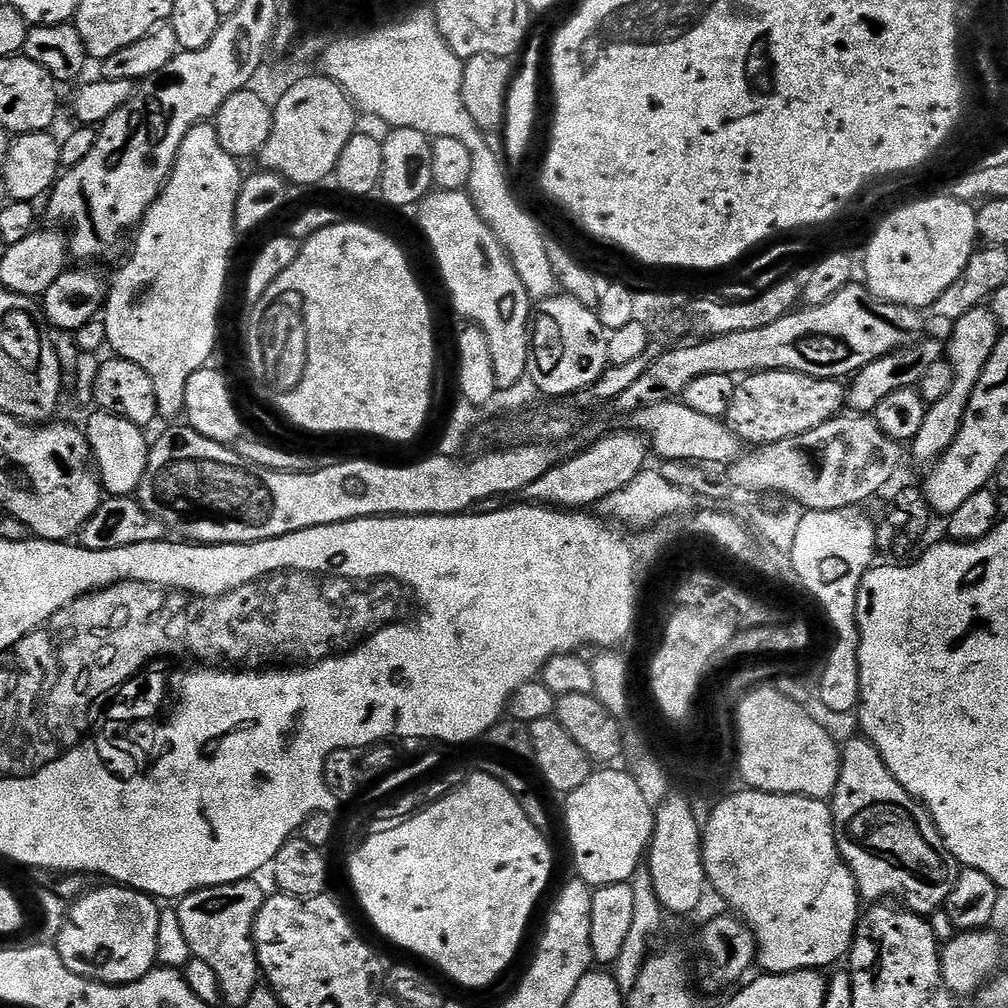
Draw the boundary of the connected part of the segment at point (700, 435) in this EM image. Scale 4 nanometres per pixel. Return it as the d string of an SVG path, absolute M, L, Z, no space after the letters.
M667 400L664 404L646 406L631 413L630 420L637 428L633 429L646 437L651 451L655 455L657 452L661 461L689 460L731 465L742 455L741 440L730 431L723 419L706 418L706 414L690 410L690 406L686 406L683 402Z

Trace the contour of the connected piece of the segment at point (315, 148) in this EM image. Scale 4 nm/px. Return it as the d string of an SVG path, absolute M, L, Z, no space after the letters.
M323 74L308 77L287 91L274 107L272 133L259 154L259 163L283 176L289 185L320 184L335 173L342 150L357 135L356 116L356 105L334 81Z

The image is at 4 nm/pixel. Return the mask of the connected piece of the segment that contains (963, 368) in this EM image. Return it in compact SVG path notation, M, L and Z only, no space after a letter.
M981 306L970 310L970 314L955 321L951 328L952 337L946 340L946 359L952 365L953 382L950 383L950 390L946 391L942 398L927 405L922 430L918 430L918 434L910 441L913 458L924 464L923 466L939 460L940 455L954 442L964 421L974 386L984 369L984 363L996 349L998 325L987 307Z

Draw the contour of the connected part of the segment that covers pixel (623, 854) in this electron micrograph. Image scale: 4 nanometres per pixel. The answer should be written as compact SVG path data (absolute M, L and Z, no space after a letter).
M604 766L593 771L591 776L578 786L578 790L567 793L564 804L564 824L568 827L568 840L572 843L572 860L576 863L575 875L593 889L611 884L626 884L631 881L638 866L645 859L655 830L655 811L645 801L640 781L628 772L619 772L616 766Z

